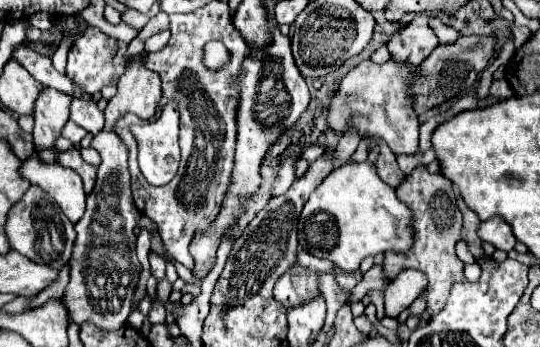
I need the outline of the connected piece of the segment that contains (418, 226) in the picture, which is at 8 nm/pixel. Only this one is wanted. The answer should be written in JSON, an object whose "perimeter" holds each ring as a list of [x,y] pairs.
{"perimeter":[[[416,166],[412,174],[404,178],[404,182],[396,188],[396,194],[400,202],[404,202],[410,212],[412,212],[412,236],[414,236],[414,246],[406,254],[386,254],[384,258],[384,270],[394,280],[394,276],[400,274],[400,270],[406,268],[416,268],[422,270],[430,284],[424,290],[428,296],[428,312],[430,316],[438,314],[450,294],[450,286],[454,282],[464,282],[464,262],[458,260],[454,246],[460,240],[460,230],[462,230],[462,214],[456,206],[456,196],[452,192],[452,182],[444,178],[442,174],[430,174],[426,166]]]}

